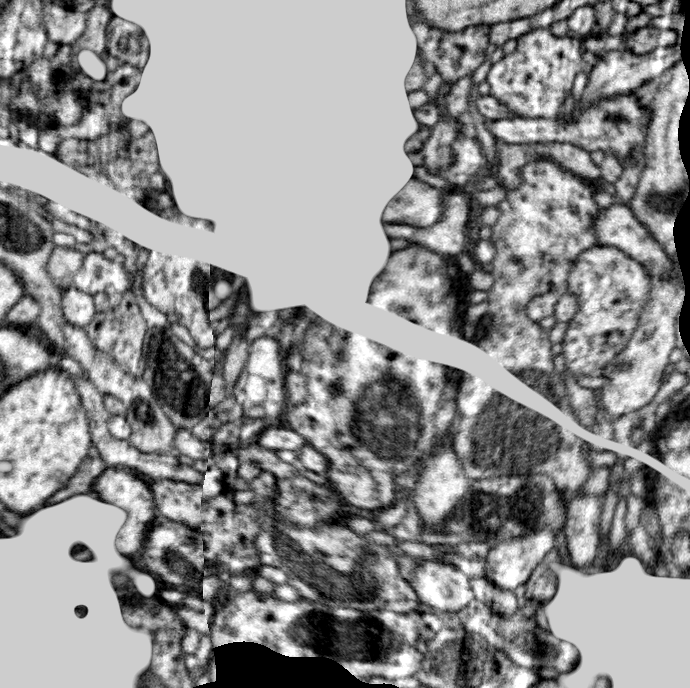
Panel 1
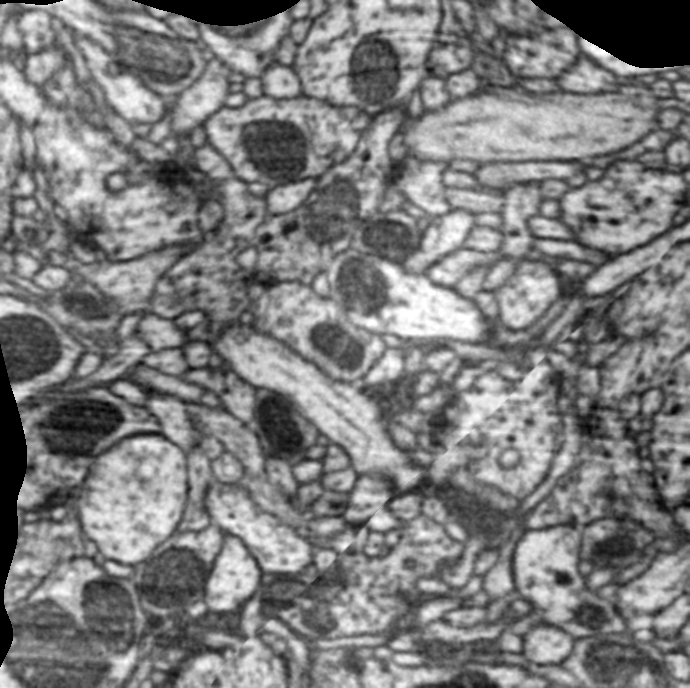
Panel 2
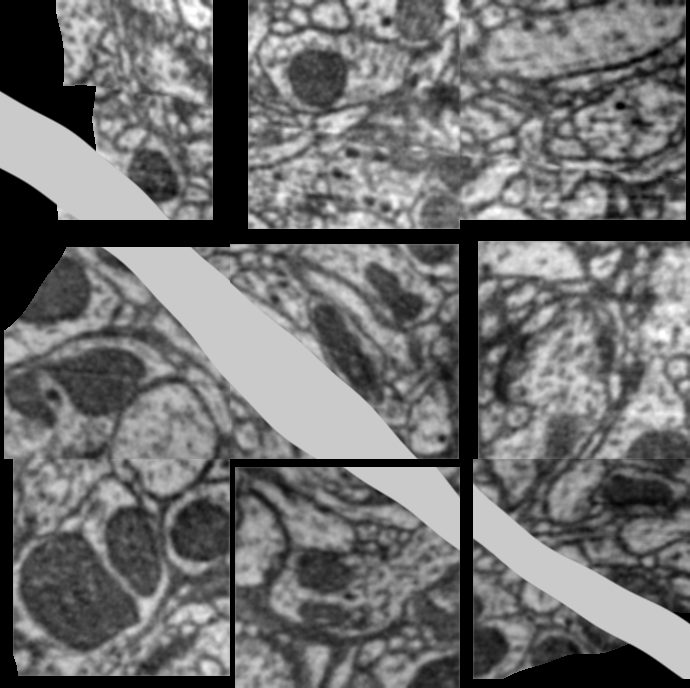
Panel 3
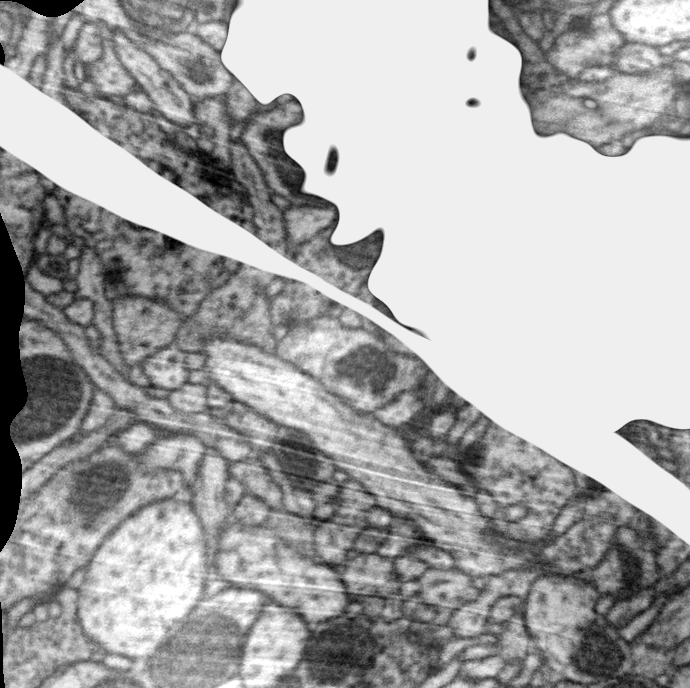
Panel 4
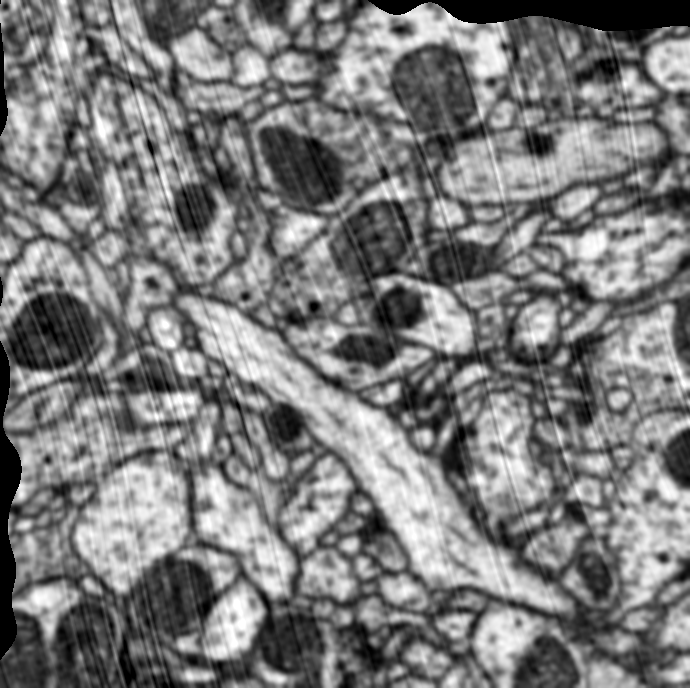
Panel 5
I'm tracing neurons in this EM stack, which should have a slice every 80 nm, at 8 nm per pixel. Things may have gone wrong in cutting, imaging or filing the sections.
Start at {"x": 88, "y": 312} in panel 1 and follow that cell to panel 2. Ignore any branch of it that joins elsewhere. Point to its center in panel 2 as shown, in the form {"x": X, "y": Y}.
{"x": 171, "y": 361}

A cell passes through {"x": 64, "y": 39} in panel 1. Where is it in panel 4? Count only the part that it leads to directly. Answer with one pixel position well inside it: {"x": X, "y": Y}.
{"x": 170, "y": 99}

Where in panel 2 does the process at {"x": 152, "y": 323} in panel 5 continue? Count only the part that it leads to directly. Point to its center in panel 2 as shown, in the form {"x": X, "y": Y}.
{"x": 161, "y": 333}

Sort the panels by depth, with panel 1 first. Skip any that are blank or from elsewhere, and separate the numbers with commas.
1, 3, 2, 4, 5

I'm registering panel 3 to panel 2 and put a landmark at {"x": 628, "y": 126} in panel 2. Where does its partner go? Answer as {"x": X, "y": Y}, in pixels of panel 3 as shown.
{"x": 646, "y": 30}

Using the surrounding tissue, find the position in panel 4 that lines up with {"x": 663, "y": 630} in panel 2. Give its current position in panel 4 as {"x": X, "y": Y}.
{"x": 673, "y": 678}

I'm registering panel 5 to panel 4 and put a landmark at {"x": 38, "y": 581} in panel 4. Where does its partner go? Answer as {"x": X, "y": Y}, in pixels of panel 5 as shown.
{"x": 46, "y": 493}

